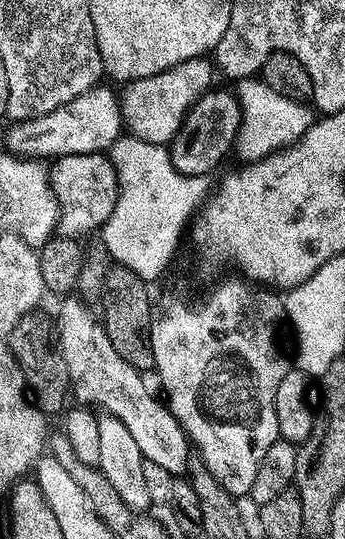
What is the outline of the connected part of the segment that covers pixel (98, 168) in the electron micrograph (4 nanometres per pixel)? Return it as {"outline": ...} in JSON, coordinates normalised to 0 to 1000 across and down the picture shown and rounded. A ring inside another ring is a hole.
{"outline":[[[310,284],[194,286],[159,295],[139,315],[139,340],[174,388],[159,429],[171,440],[229,443],[232,434],[287,429],[319,408],[342,371],[342,330]]]}

